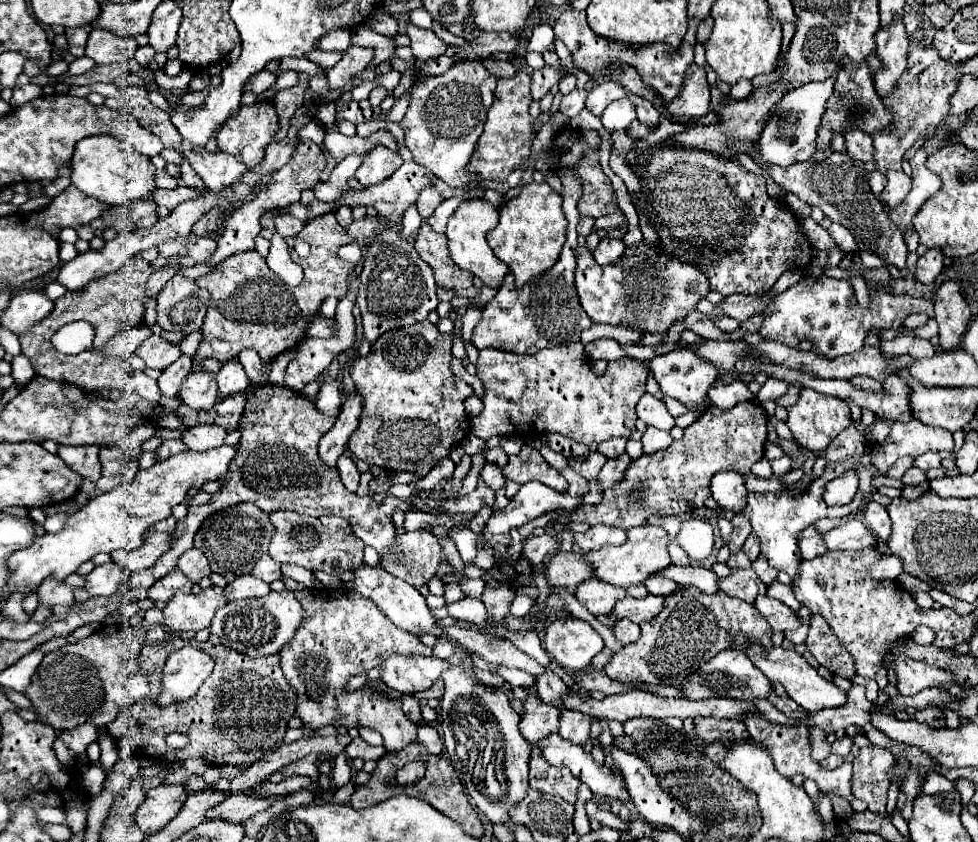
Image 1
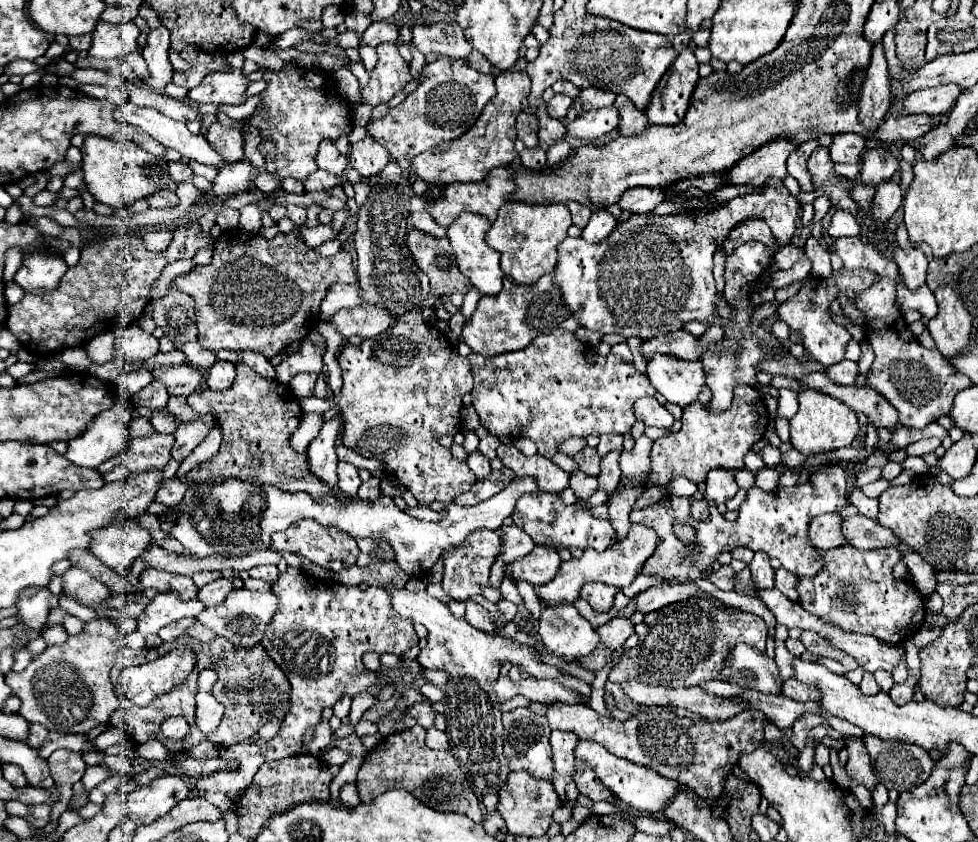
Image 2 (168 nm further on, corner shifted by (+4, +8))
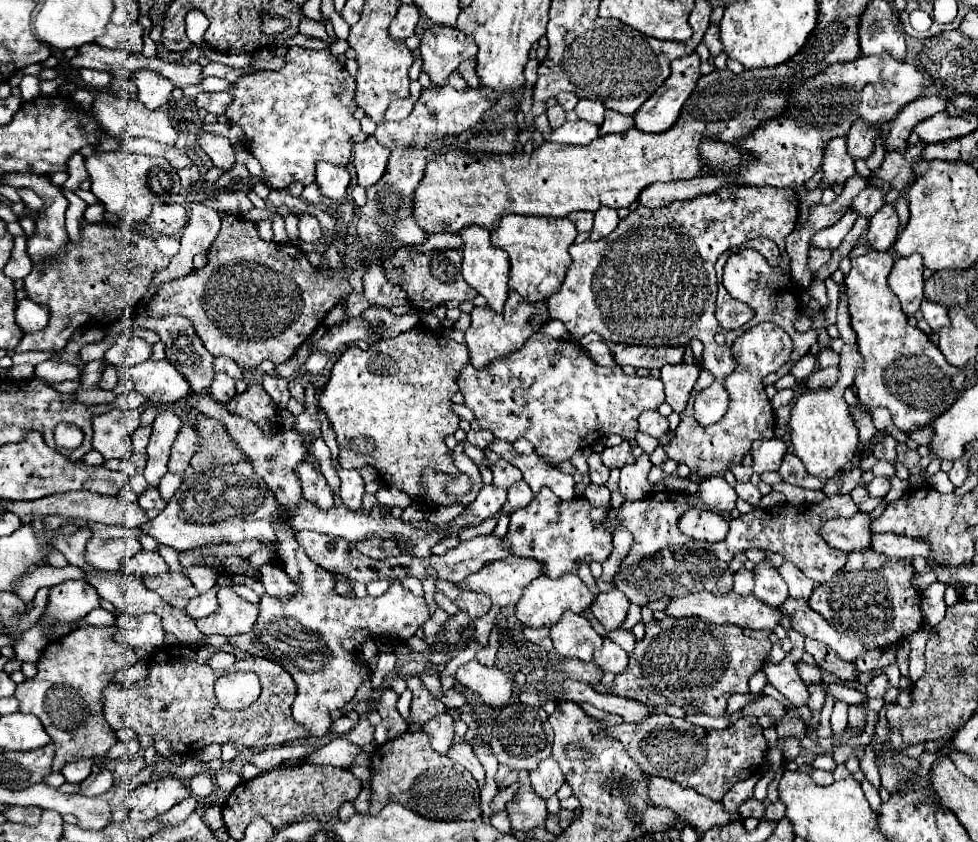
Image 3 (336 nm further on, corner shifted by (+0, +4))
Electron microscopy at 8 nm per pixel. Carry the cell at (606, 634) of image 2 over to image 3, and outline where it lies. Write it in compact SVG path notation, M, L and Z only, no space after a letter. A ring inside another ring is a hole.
M604 637L602 647L594 651L594 663L604 671L622 673L628 665L628 653L620 645L616 645L612 639Z

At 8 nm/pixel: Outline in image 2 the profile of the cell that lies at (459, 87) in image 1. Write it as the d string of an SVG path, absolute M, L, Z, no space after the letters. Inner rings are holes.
M438 57L426 63L420 73L420 83L414 93L410 93L398 107L394 107L386 117L372 119L366 131L386 147L392 159L412 159L418 153L430 151L440 145L440 141L452 141L464 131L468 131L482 113L482 107L496 95L494 75L482 75L472 69L464 59L452 61Z

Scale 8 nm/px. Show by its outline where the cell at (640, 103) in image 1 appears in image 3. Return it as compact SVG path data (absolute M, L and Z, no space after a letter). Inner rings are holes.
M606 111L606 119L600 125L600 133L626 133L628 129L634 127L634 119L630 115L620 115L618 111Z

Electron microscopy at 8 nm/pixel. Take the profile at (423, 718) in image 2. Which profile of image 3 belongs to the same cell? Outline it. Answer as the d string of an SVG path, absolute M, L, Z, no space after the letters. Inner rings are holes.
M450 713L434 715L428 723L422 725L424 733L430 737L430 745L436 753L446 753L452 747L454 737L454 721Z

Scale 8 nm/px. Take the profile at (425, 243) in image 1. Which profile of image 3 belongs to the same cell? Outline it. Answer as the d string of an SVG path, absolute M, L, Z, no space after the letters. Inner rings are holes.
M402 247L396 249L394 255L390 259L384 261L384 269L394 269L394 267L402 267L404 269L404 277L402 277L402 289L408 293L410 303L416 309L422 311L430 311L438 305L444 305L448 301L472 301L478 293L464 281L462 277L462 249L448 249L448 251L430 251L430 253L422 253L416 251L412 247Z

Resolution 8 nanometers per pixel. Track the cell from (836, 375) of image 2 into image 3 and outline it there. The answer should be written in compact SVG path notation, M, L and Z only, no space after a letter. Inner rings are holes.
M826 367L826 369L818 369L808 377L806 387L808 389L820 389L820 387L832 387L838 381L840 369L838 367Z

